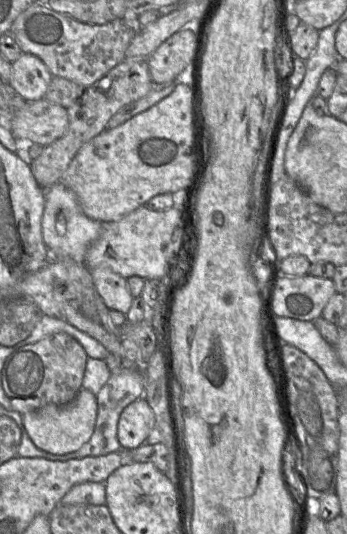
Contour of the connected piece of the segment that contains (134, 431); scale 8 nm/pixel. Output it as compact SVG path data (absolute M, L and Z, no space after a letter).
M139 398L122 411L118 421L118 440L123 449L135 449L146 443L155 424L154 414L145 398Z

